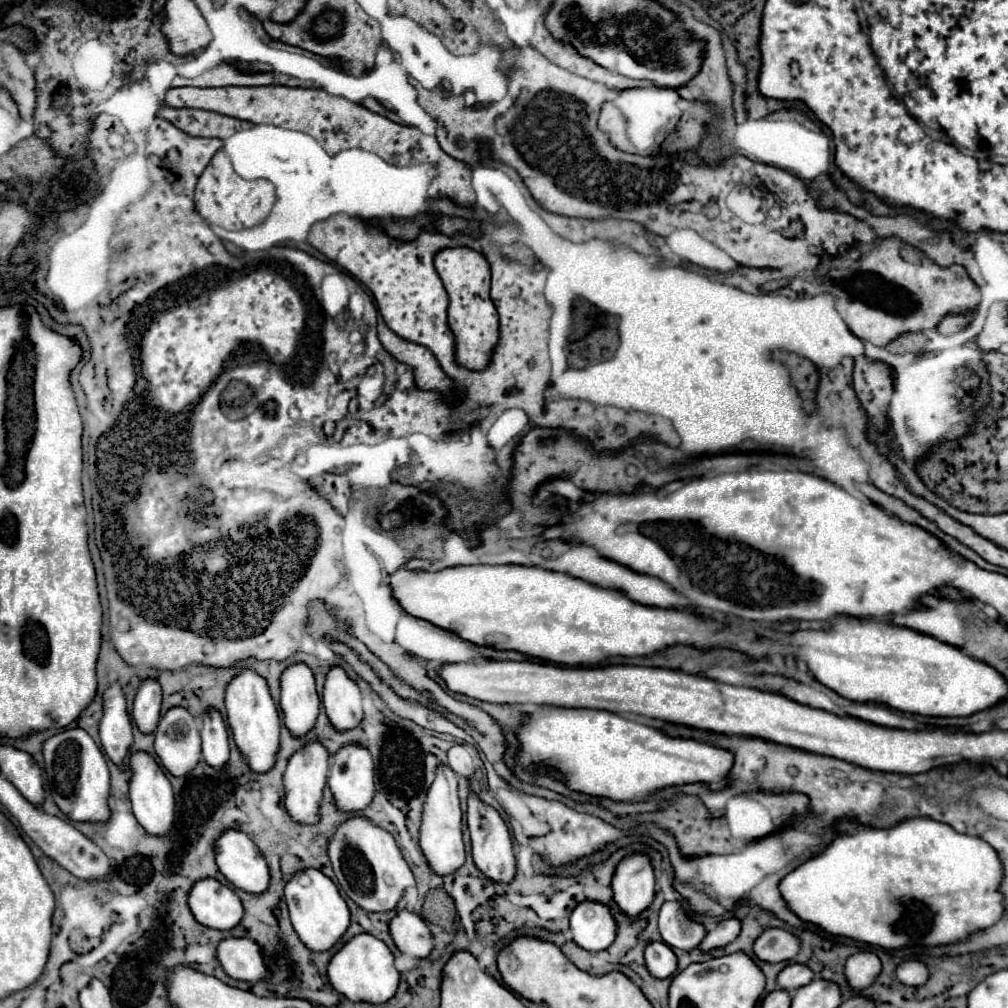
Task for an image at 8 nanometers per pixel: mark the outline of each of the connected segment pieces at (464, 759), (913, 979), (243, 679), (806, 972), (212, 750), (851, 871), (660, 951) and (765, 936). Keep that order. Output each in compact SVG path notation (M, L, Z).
M454 745L450 751L448 751L448 767L460 775L460 777L466 777L466 779L472 779L474 775L474 761L472 761L472 755L468 753L468 749L464 745Z
M904 961L896 969L896 979L908 987L920 987L928 981L928 969L920 961Z
M244 669L232 679L226 691L226 715L232 729L232 737L240 753L244 755L250 771L266 773L274 767L280 749L280 719L278 709L270 697L266 681L252 669Z
M790 963L786 965L780 973L778 973L778 985L780 989L788 991L788 993L794 993L796 989L808 985L810 981L814 979L814 973L806 967L806 965L800 965L800 963Z
M208 711L202 719L202 755L214 769L224 769L228 763L228 733L218 711Z
M842 817L832 823L832 829L834 829L836 837L822 849L822 853L806 859L802 865L798 865L794 871L790 871L786 877L782 877L782 881L778 883L778 889L780 889L782 899L786 901L788 909L794 911L802 921L814 923L822 931L836 935L836 937L848 937L848 939L860 941L860 943L882 947L886 951L894 951L894 949L904 949L904 947L938 947L938 945L948 945L948 943L960 943L960 941L966 941L974 933L986 931L988 927L996 925L1004 917L1004 911L1006 911L1004 909L1004 893L1000 891L1000 885L1004 881L1004 867L1002 867L998 853L984 839L980 839L976 835L958 833L950 825L934 821L930 817L910 817L910 819L900 821L894 827L888 827L888 829L868 827L868 825L862 825L862 823L852 821L848 817Z
M650 943L644 951L644 961L652 977L668 979L676 973L676 955L664 943Z
M766 929L754 943L754 955L766 963L792 961L800 951L800 941L784 929Z

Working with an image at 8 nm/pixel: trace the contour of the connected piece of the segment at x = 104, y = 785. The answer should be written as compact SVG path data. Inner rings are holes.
M64 729L44 743L46 779L50 789L60 797L52 797L60 811L72 821L102 823L110 819L108 795L110 795L110 775L102 749L84 729Z

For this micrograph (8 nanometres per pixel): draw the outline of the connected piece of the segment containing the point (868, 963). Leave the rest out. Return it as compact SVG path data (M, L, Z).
M862 951L846 961L844 975L854 991L862 991L874 983L874 979L880 975L880 969L880 959L870 951Z

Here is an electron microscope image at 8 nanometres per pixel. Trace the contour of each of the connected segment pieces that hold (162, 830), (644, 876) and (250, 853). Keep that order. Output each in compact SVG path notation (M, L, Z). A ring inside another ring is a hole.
M142 751L132 753L130 757L130 767L132 767L132 781L130 781L130 801L132 801L132 809L134 815L138 819L138 823L150 833L150 835L158 835L158 837L166 837L172 829L174 823L174 811L176 811L176 799L174 799L174 791L172 785L168 781L168 777L164 775L164 771L158 767L158 763Z
M628 855L620 861L612 879L614 901L630 919L638 919L654 899L654 871L646 855Z
M226 831L216 841L216 863L220 873L246 893L264 893L270 885L266 859L256 843L242 831Z

